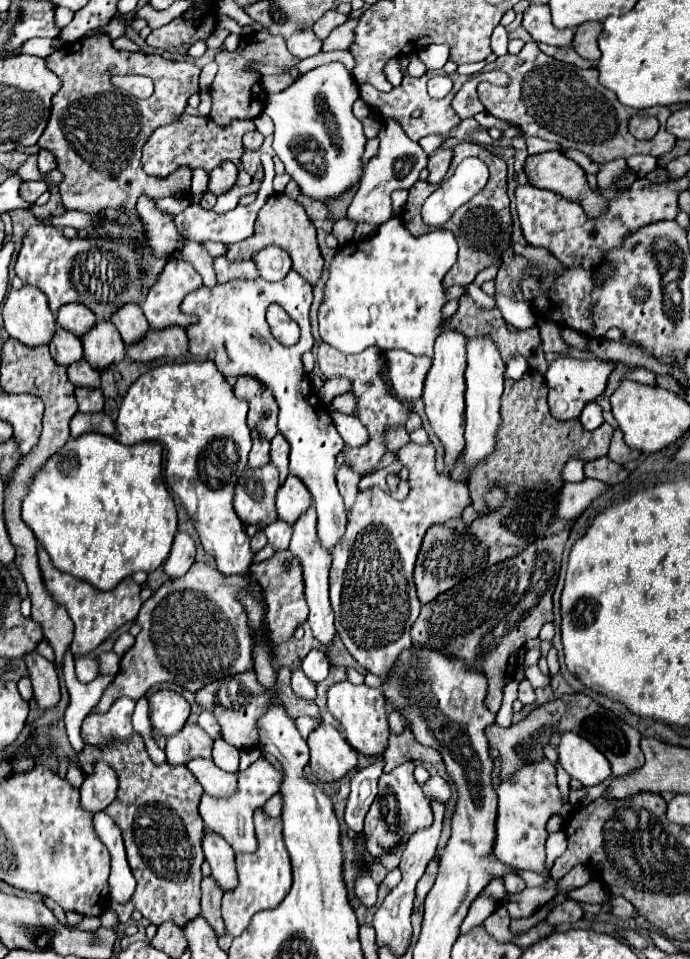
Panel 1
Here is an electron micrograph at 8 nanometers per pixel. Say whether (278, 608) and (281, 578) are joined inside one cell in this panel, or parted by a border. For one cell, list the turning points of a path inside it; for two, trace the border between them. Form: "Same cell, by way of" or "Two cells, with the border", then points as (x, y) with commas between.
Same cell, by way of (275, 593)

